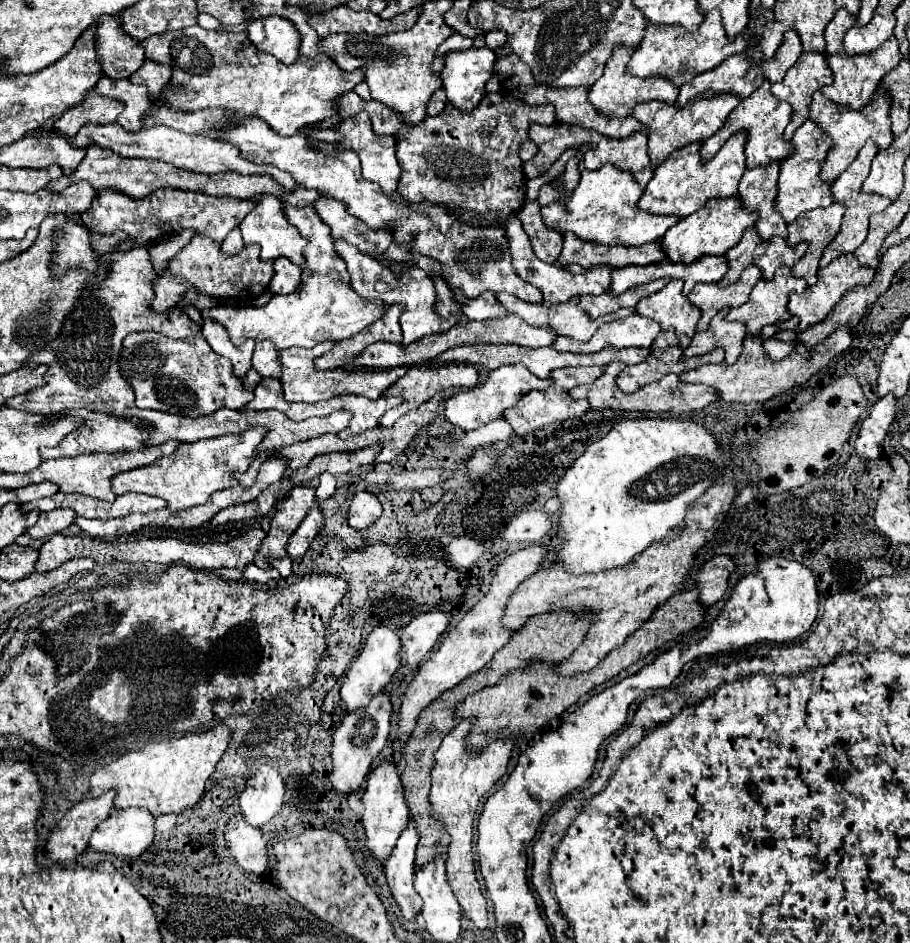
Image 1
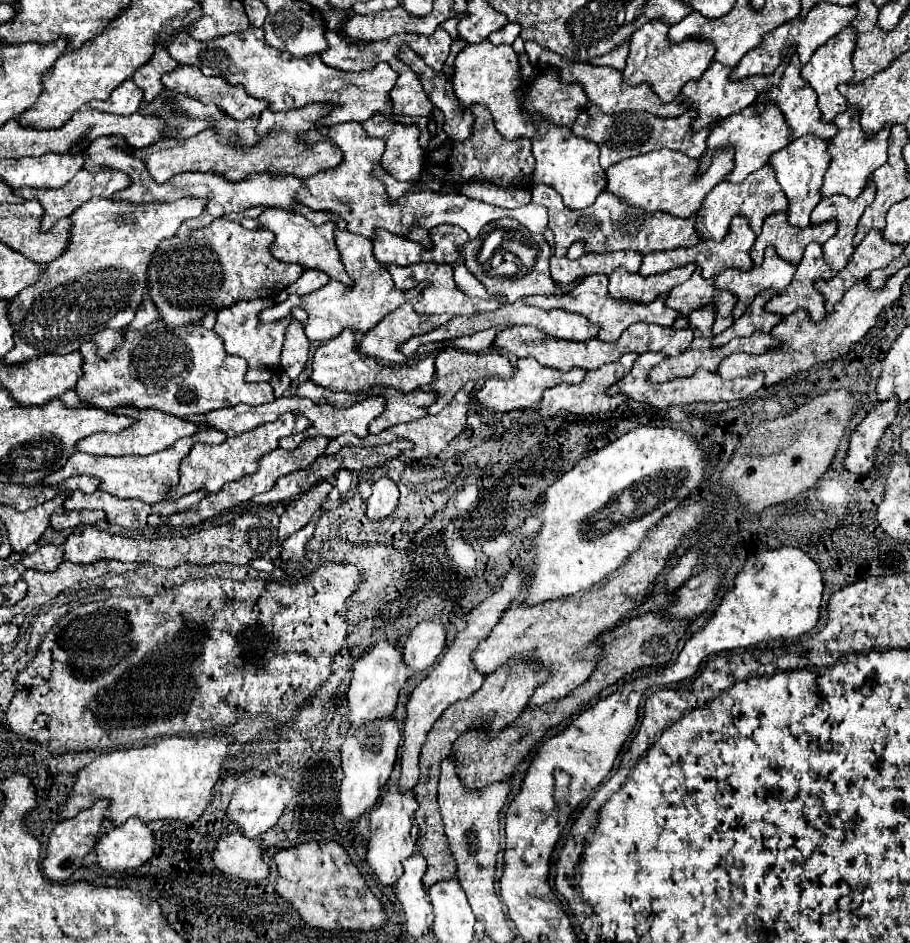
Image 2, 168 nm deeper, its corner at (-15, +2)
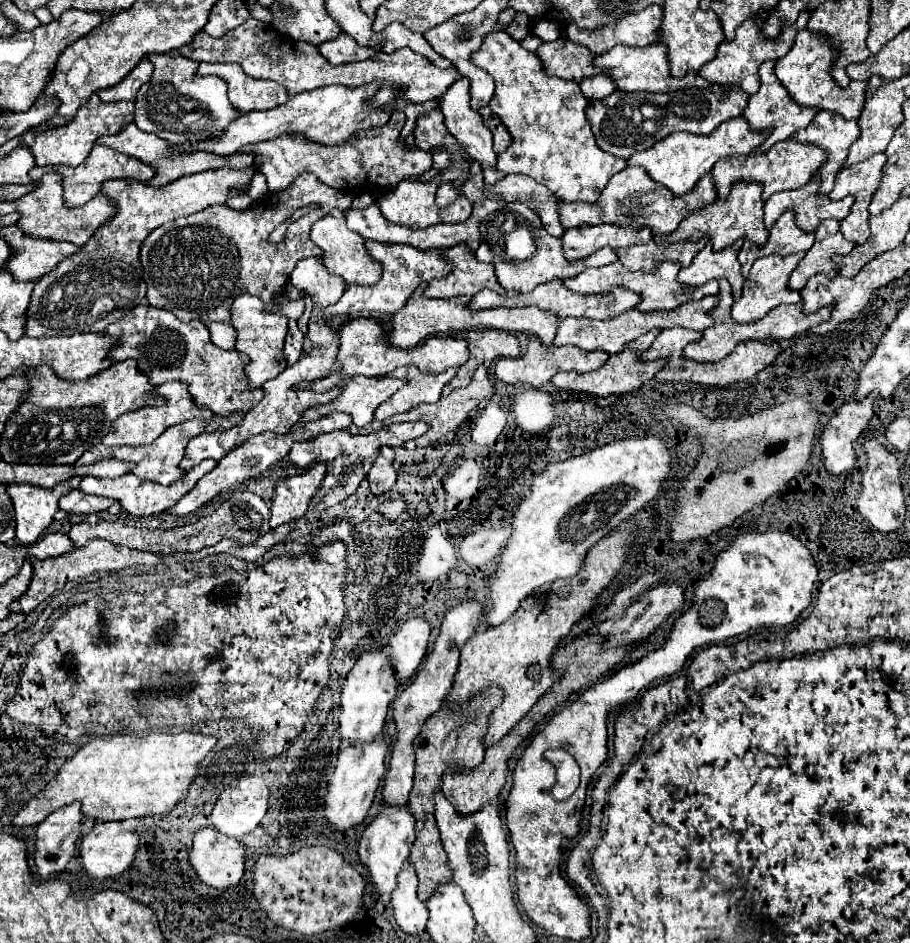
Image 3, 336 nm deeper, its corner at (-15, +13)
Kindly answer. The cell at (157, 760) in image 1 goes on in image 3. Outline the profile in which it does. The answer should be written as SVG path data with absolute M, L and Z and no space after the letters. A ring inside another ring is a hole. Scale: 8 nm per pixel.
M149 733L149 735L115 735L115 737L93 737L69 759L59 773L47 783L47 787L33 797L13 819L15 825L37 825L49 817L57 807L73 801L81 803L81 811L87 819L101 821L123 821L129 817L145 817L155 813L169 813L183 795L191 789L197 779L197 771L207 753L217 745L217 737L201 733Z

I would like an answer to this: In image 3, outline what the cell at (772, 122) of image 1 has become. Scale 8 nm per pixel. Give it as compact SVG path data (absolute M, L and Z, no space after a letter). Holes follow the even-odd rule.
M803 29L797 33L797 39L795 39L795 45L791 47L791 51L777 61L775 75L783 83L787 83L787 71L783 67L789 67L789 97L795 97L795 103L799 103L801 107L839 113L845 119L857 119L863 109L867 83L851 81L847 89L837 87L829 75L831 63L835 59L835 53L831 53L831 51L835 51L835 49L827 43L827 37L823 37L823 35L817 37L809 29Z

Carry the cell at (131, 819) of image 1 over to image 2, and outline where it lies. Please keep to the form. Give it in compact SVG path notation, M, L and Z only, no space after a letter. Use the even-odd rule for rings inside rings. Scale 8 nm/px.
M131 818L97 838L95 862L107 876L119 876L143 866L153 856L153 848L153 832L141 820Z

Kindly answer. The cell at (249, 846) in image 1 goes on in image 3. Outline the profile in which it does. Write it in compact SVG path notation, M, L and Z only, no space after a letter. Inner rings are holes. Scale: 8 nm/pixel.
M205 827L195 833L189 861L197 877L211 887L229 889L237 885L245 873L245 845L237 839L215 833Z

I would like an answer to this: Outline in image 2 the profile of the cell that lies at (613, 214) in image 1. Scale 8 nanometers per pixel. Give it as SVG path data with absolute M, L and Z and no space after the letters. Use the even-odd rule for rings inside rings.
M731 146L719 148L711 156L709 170L699 174L699 164L703 158L689 158L687 154L675 150L655 150L643 156L621 160L619 164L607 168L607 190L621 200L627 200L627 204L631 206L639 206L649 212L663 210L677 218L687 218L701 208L703 196L733 170L733 156L735 150Z

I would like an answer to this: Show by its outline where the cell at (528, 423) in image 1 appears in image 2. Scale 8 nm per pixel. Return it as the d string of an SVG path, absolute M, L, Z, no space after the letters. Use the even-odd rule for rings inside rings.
M625 354L619 362L613 362L613 364L605 364L603 368L597 368L597 370L591 370L587 372L585 380L581 384L559 384L555 388L549 388L543 392L543 398L539 402L539 414L543 418L549 418L549 416L555 416L557 412L565 410L565 412L571 412L571 414L597 414L597 412L607 412L607 410L613 410L617 408L617 404L621 400L625 400L625 396L609 396L607 394L607 388L615 382L619 382L633 366L633 360L637 358L637 354Z

